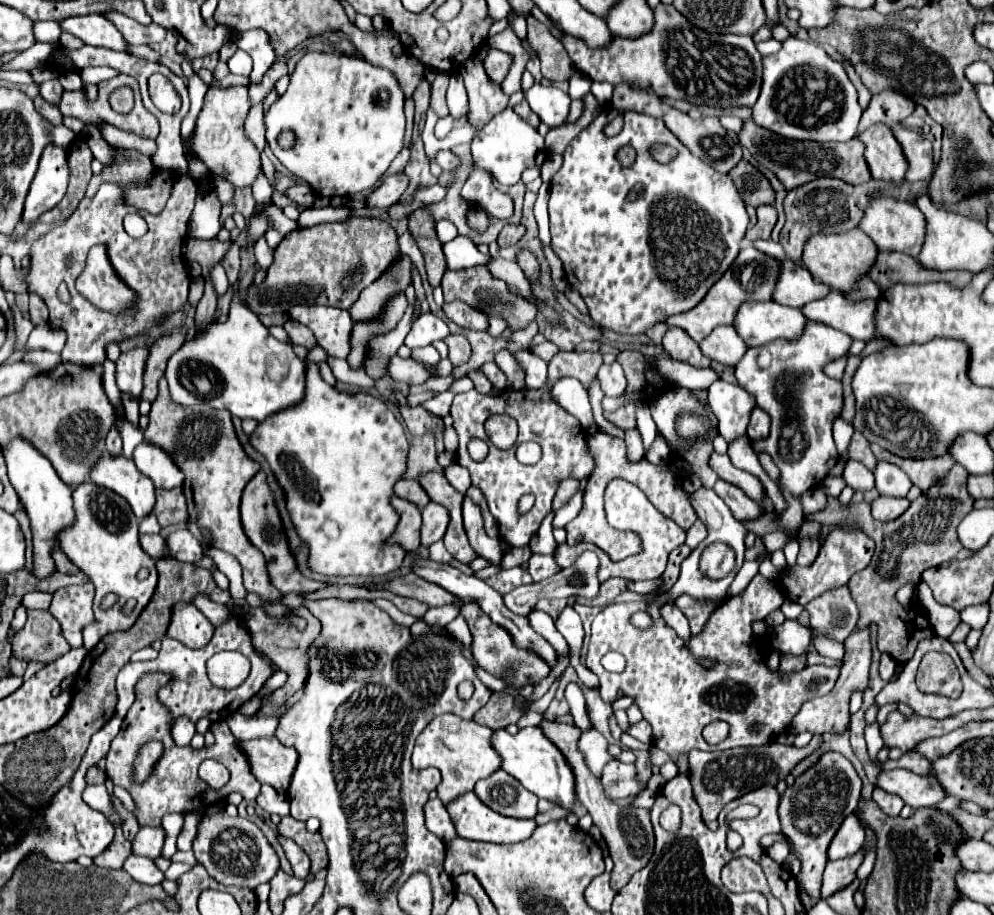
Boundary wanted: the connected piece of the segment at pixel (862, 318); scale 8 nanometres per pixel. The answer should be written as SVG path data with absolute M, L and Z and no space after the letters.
M832 291L824 299L804 307L802 313L810 321L826 323L852 339L868 343L876 337L876 305L876 299L862 299L854 303L842 293Z

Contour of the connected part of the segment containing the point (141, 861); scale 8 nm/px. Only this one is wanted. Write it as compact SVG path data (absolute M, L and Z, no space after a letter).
M130 855L124 863L124 871L128 871L134 881L138 883L162 883L164 873L156 869L156 865L152 863L152 859L148 857L138 857L138 855Z

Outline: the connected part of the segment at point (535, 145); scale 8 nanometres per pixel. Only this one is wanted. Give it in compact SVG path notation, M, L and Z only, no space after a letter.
M506 107L502 113L494 115L490 123L484 125L484 129L474 137L472 157L474 157L474 163L488 169L496 181L500 181L502 185L514 185L520 181L520 175L524 169L542 167L546 159L544 137L524 119L520 119L512 107Z

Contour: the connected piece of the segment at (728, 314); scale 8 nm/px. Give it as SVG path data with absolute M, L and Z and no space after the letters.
M746 245L738 253L736 263L732 263L732 267L726 271L724 279L720 279L720 283L716 283L716 287L712 287L712 291L708 291L708 295L700 301L700 307L694 307L694 311L686 311L684 315L674 315L672 319L668 319L668 325L686 327L688 335L696 343L700 343L702 339L706 339L712 333L714 327L732 325L742 303L746 303L746 301L772 301L780 273L782 273L780 259L768 257L766 253L760 253L756 247Z

